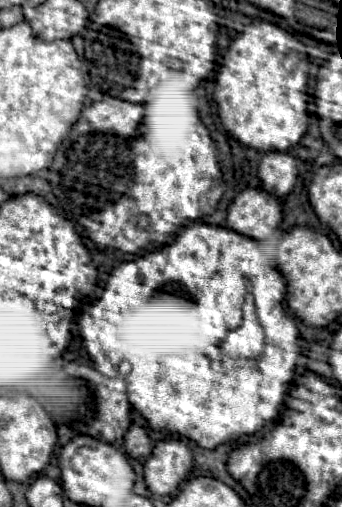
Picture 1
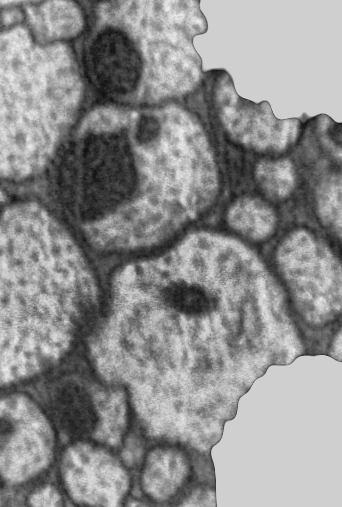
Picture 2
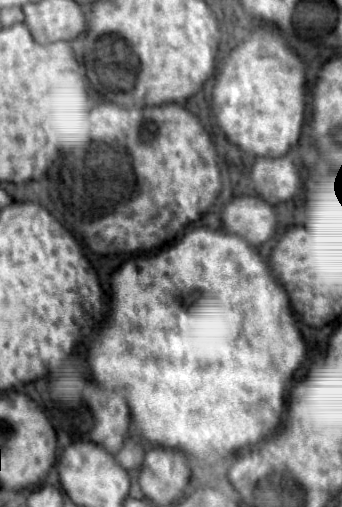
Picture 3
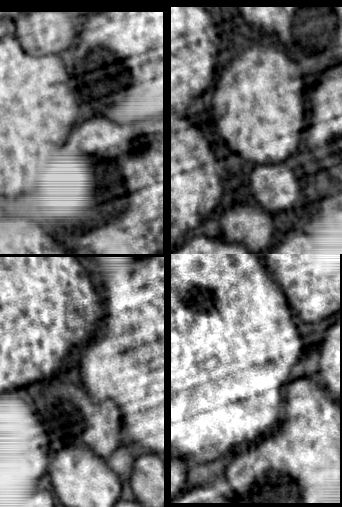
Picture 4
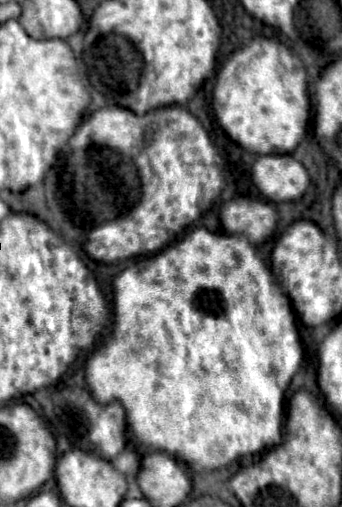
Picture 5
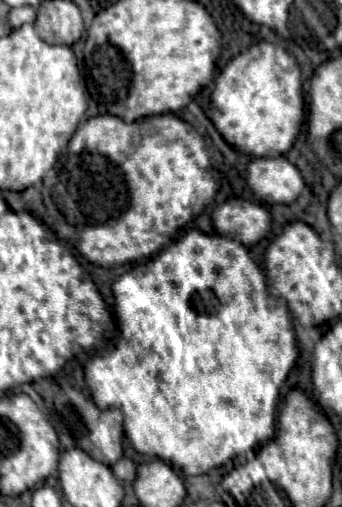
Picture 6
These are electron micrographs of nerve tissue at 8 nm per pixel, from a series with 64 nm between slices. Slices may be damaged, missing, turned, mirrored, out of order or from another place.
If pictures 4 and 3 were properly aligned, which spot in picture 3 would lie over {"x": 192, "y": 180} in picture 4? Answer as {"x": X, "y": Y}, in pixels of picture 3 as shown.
{"x": 192, "y": 174}

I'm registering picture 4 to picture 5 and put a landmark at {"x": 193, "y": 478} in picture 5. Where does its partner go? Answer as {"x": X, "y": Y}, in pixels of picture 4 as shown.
{"x": 186, "y": 474}

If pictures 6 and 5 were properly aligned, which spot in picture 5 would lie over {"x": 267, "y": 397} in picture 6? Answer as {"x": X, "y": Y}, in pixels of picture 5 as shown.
{"x": 273, "y": 401}

